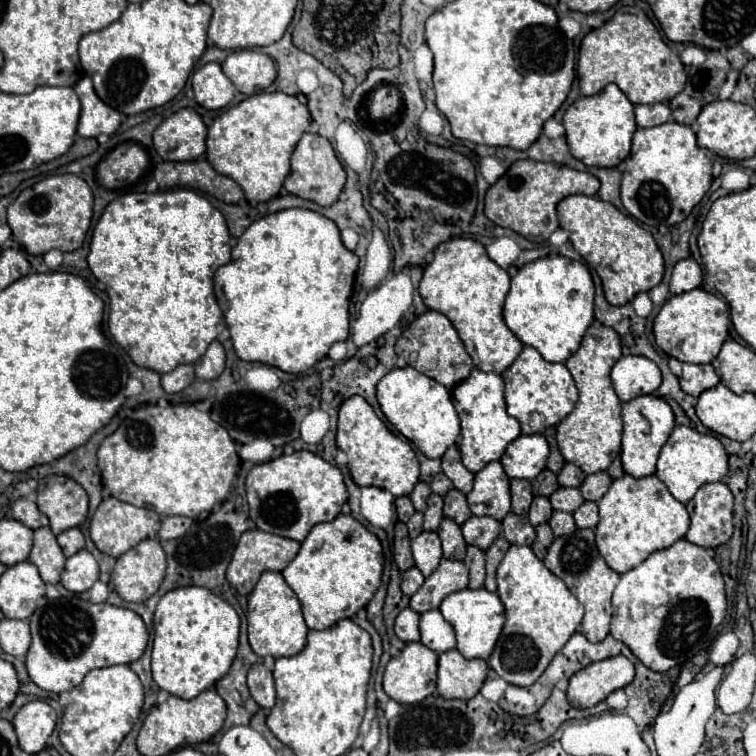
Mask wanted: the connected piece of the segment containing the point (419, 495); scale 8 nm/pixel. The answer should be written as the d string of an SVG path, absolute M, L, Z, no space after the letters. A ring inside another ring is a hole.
M424 481L416 483L416 487L414 487L412 493L410 493L410 499L412 499L416 511L426 511L426 499L428 499L430 493L432 493L432 491L430 491L430 485L428 485L428 483L424 483Z

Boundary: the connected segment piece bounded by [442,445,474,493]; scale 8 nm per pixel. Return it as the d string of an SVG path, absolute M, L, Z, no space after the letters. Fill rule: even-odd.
M458 445L448 447L448 451L444 453L444 457L442 457L442 471L446 473L446 477L454 483L454 487L458 491L462 491L462 493L470 493L472 491L474 475L462 465Z

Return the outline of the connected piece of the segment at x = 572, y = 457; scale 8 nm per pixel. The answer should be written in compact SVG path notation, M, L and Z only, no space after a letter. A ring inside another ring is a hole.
M594 321L582 339L580 349L566 361L568 371L572 373L580 399L574 411L556 427L558 429L558 447L566 461L578 465L584 473L606 471L612 459L620 453L622 439L622 407L620 399L612 389L610 369L622 357L622 343L618 333L612 327L606 327Z

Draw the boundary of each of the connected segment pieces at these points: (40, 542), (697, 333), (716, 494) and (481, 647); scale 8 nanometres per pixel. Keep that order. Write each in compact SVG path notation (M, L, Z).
M48 527L34 531L34 547L32 547L28 559L38 567L40 577L46 583L58 583L60 581L60 573L64 569L66 557L62 553L60 545L56 543L54 533Z
M692 289L670 297L654 319L656 345L670 357L684 363L712 363L728 337L730 309L728 303L704 289Z
M718 481L718 483L702 485L694 495L694 499L688 503L688 513L692 523L686 533L686 539L694 545L710 547L710 549L726 543L732 537L732 507L734 507L734 497L726 483Z
M460 589L452 595L448 595L442 605L440 605L440 613L444 615L444 619L454 627L456 633L456 649L466 657L466 659L488 659L500 633L504 627L504 605L500 601L500 597L496 593L482 589Z

